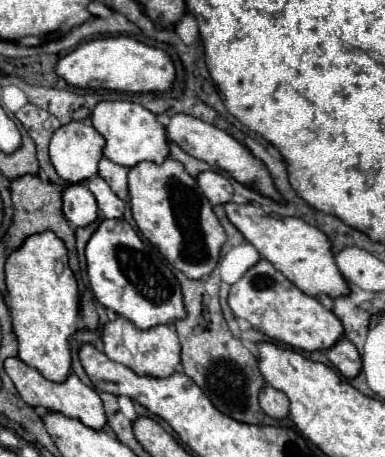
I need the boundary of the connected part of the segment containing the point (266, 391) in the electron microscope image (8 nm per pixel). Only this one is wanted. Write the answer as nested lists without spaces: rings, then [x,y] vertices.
[[[265,385],[261,389],[259,405],[273,419],[283,419],[289,415],[289,399],[279,389],[273,389],[271,385]]]

